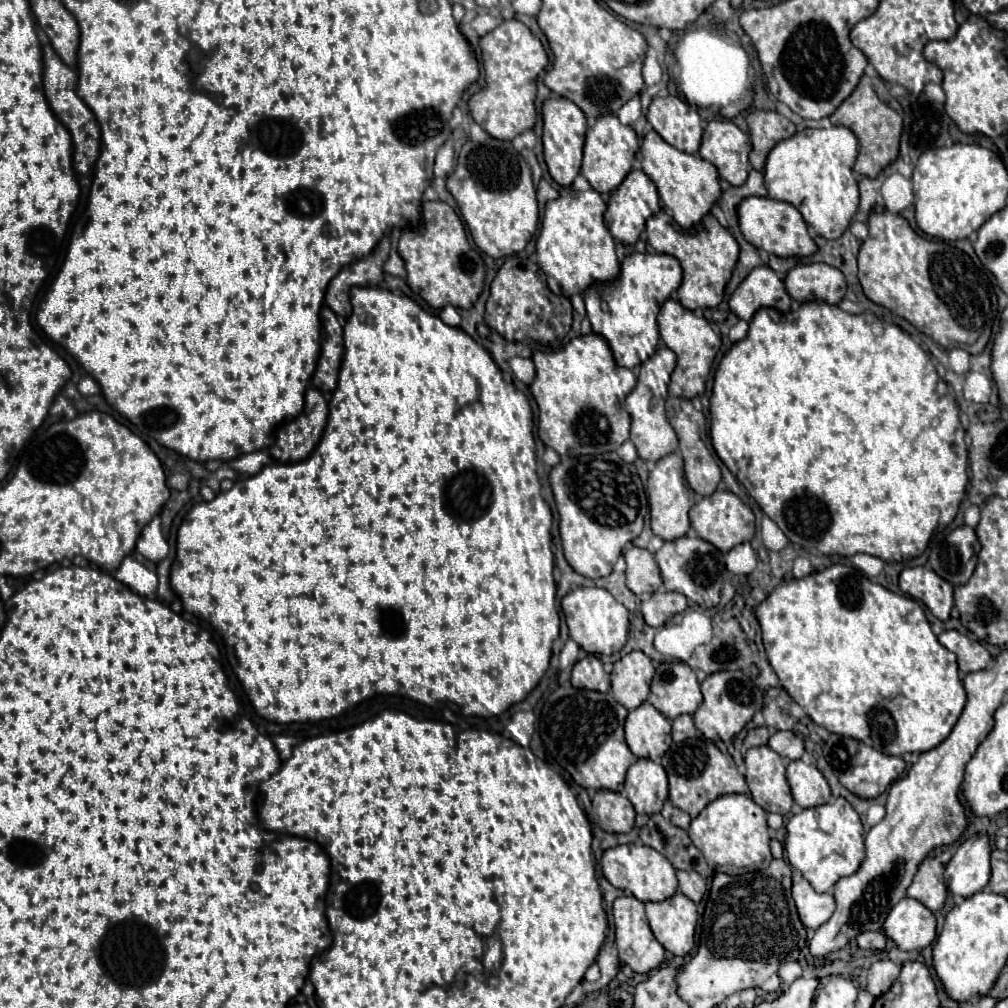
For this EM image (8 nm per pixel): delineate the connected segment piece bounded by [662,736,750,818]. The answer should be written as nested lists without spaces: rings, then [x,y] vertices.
[[[696,736],[696,738],[688,738],[680,744],[672,744],[668,748],[668,752],[662,756],[662,766],[668,774],[668,782],[670,782],[670,796],[668,800],[688,812],[692,818],[696,818],[700,814],[700,810],[704,810],[704,806],[712,800],[716,800],[718,796],[724,794],[750,794],[744,776],[736,770],[736,766],[716,748],[714,742]]]

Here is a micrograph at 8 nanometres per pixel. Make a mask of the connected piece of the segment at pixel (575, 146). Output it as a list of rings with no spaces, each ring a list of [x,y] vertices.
[[[548,98],[542,104],[542,120],[544,120],[542,144],[544,144],[544,160],[548,166],[548,172],[560,186],[570,186],[572,180],[578,176],[580,164],[582,164],[584,136],[588,130],[586,116],[568,98]]]

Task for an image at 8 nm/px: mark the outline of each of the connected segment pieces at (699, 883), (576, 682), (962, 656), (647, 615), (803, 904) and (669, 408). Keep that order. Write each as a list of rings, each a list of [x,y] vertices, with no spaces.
[[[676,872],[678,876],[678,888],[682,894],[686,894],[692,902],[700,902],[700,898],[706,892],[706,880],[698,872]]]
[[[588,654],[586,658],[582,658],[574,664],[570,682],[574,688],[610,692],[610,674],[604,670],[602,662],[594,654]]]
[[[944,630],[938,640],[956,654],[958,658],[958,668],[962,672],[976,672],[976,670],[984,670],[990,664],[990,654],[988,650],[978,642],[978,640],[970,640],[968,636],[956,632],[956,630]]]
[[[658,590],[650,596],[650,600],[642,602],[640,612],[642,612],[648,626],[660,628],[666,624],[666,620],[670,620],[674,614],[678,614],[686,608],[688,608],[688,600],[684,594]]]
[[[800,880],[792,886],[792,898],[796,902],[800,920],[806,928],[820,928],[824,922],[830,920],[836,904],[834,904],[834,896],[832,892],[816,892],[808,880]]]
[[[668,398],[666,400],[666,414],[668,414],[668,420],[680,440],[680,454],[684,458],[684,474],[686,474],[690,488],[698,496],[710,496],[716,490],[718,482],[722,480],[722,474],[720,474],[720,468],[714,462],[714,458],[706,446],[706,418],[704,418],[704,414],[698,412],[692,406],[692,402],[684,400],[684,398]]]

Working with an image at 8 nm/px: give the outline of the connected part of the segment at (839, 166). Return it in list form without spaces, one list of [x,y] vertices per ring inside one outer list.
[[[806,128],[780,140],[768,154],[764,166],[764,184],[768,196],[788,202],[810,224],[816,234],[834,240],[844,234],[858,210],[858,180],[853,170],[858,140],[850,128]]]

